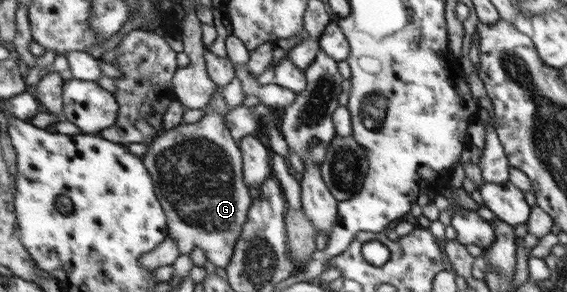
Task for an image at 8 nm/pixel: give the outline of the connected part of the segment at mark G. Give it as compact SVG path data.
M214 85L204 108L208 110L200 120L161 131L139 159L154 181L156 199L166 213L167 236L176 244L178 253L184 255L193 247L200 247L208 262L224 269L241 237L251 205L240 173L241 151L226 131L224 115L209 107L217 91L218 86Z

